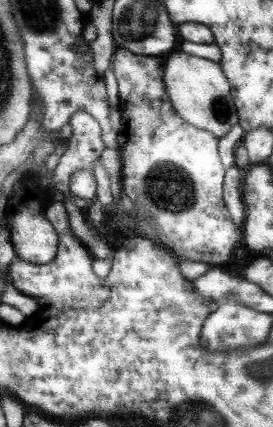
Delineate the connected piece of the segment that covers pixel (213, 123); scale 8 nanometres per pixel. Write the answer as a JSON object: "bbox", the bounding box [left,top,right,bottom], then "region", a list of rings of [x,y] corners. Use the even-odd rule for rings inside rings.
{"bbox":[165,48,237,136],"region":[[[179,48],[165,55],[165,83],[168,84],[172,106],[177,115],[188,121],[193,127],[212,132],[216,136],[225,136],[237,125],[237,109],[232,96],[232,85],[227,83],[228,76],[223,75],[219,62],[182,52]]]}

